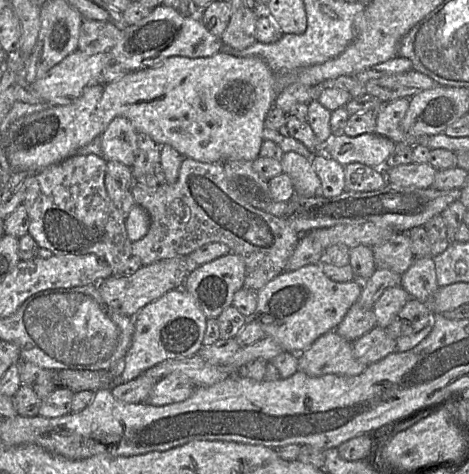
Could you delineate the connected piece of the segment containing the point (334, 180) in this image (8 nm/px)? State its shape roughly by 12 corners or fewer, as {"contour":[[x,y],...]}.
{"contour":[[323,153],[311,163],[322,196],[345,191],[344,165]]}

